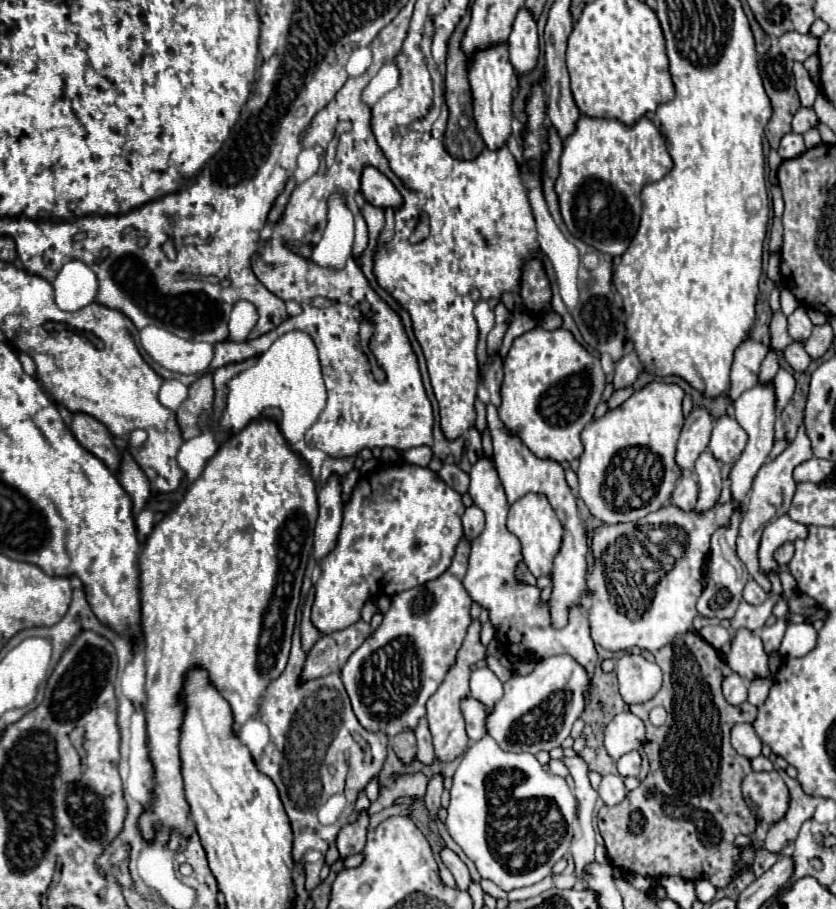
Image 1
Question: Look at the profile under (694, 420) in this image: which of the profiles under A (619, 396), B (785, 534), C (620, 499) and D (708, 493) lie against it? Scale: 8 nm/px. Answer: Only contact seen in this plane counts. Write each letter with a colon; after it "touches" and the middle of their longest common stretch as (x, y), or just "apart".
A: apart
B: apart
C: touches (676, 447)
D: touches (697, 458)

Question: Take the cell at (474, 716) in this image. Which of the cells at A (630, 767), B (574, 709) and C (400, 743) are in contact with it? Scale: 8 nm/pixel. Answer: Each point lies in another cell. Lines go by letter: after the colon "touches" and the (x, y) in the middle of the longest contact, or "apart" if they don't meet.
A: apart
B: touches (485, 725)
C: apart

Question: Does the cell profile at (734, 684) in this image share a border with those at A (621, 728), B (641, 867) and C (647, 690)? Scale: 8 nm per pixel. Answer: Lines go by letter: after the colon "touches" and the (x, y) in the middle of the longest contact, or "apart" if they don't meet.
A: apart
B: touches (725, 698)
C: apart

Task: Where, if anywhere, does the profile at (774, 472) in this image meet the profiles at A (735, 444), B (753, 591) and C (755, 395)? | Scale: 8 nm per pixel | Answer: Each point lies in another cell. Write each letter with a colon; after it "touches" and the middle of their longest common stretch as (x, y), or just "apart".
A: apart
B: touches (759, 585)
C: touches (753, 479)

